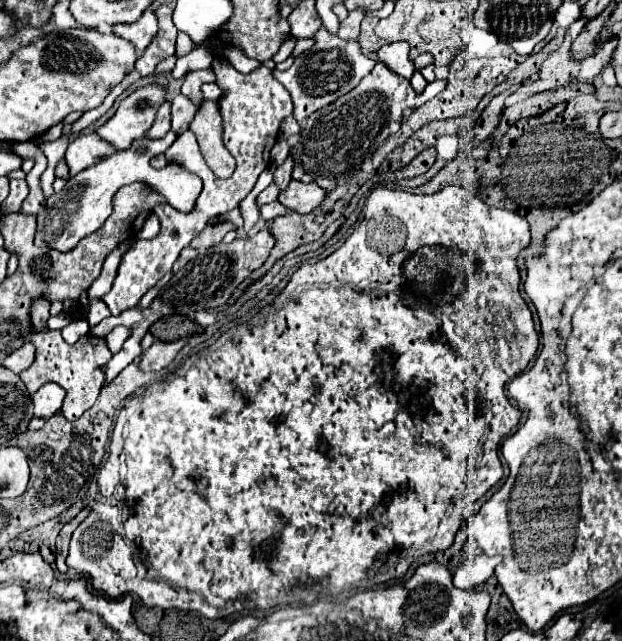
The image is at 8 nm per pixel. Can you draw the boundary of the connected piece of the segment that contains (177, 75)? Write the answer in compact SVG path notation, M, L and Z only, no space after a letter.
M198 47L189 54L178 57L175 67L172 70L172 77L175 79L180 79L184 77L188 71L197 71L204 68L211 67L214 59L214 54L212 55L208 50L203 47Z

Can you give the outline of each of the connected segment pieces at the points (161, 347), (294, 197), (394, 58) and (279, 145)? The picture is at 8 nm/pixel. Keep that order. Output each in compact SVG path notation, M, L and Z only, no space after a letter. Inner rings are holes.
M177 339L173 343L165 343L165 341L155 341L141 357L139 367L143 371L159 371L171 365L171 361L177 357L177 353L183 349L183 345L187 343L187 339Z
M291 181L289 187L279 193L279 201L291 211L311 213L327 199L327 195L329 193L323 187L315 185L315 181L311 181L311 183Z
M397 41L397 43L387 43L379 51L375 51L377 61L383 61L391 71L395 71L401 77L411 79L415 73L415 67L409 59L409 45L407 41Z
M278 138L271 149L271 159L276 165L281 165L290 154L290 147L283 138Z

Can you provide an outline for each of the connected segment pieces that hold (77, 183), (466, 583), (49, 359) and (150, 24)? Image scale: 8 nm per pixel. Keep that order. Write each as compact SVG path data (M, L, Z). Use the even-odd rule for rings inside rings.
M167 133L161 139L135 139L131 143L129 149L123 151L115 151L111 157L105 157L103 161L91 165L89 169L83 169L83 173L77 173L75 177L71 177L65 185L63 191L53 193L47 203L45 209L41 211L41 215L37 215L37 233L35 233L35 245L41 247L53 247L57 251L71 251L79 239L91 235L93 231L97 231L105 219L111 215L111 199L113 195L127 183L133 181L145 181L151 187L155 187L159 193L163 193L163 197L181 211L191 211L199 193L201 193L203 183L197 175L185 171L177 165L167 165L163 169L153 169L149 165L149 159L155 155L161 155L173 141L175 141L175 133ZM179 185L183 187L183 193L179 193Z
M477 555L477 557L465 561L465 563L457 569L453 581L455 581L457 587L467 589L467 591L473 591L477 585L485 583L485 581L493 575L493 571L495 571L495 567L497 567L499 563L501 563L501 555L495 555L495 557Z
M45 331L45 333L35 333L31 337L31 343L37 347L35 361L29 369L25 369L19 375L21 381L25 383L29 393L35 393L41 385L45 385L49 381L59 383L67 391L61 413L69 421L77 421L95 403L95 399L99 397L101 387L105 383L103 365L107 365L107 361L111 361L111 357L113 357L113 353L105 345L105 339L85 335L75 345L69 345L63 341L61 331Z
M147 9L143 13L143 17L135 23L121 23L121 25L113 27L113 33L123 39L129 39L137 47L137 51L147 49L147 45L151 45L151 41L155 39L157 31L159 31L159 25L155 21L153 9Z

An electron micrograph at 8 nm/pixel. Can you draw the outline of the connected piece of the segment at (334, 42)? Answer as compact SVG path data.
M327 31L317 33L317 43L301 53L295 63L287 71L273 71L273 77L291 93L293 105L295 105L295 119L301 123L305 121L313 111L337 101L345 93L349 93L371 69L375 67L375 61L365 57L359 49L359 43L343 41L339 37L329 35Z

